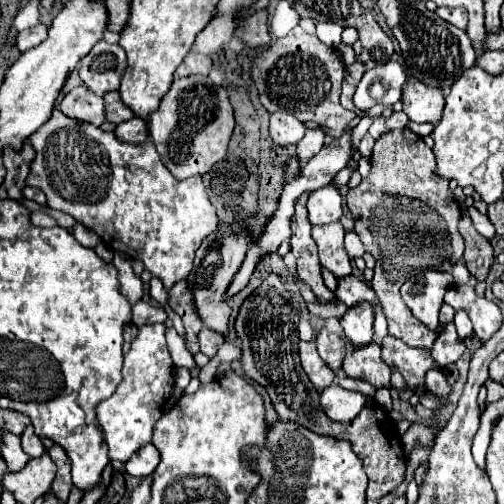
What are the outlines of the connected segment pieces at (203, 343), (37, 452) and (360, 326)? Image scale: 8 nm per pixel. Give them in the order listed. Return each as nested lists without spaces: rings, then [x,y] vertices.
[[[207,326],[201,328],[201,332],[199,332],[199,346],[201,346],[201,352],[205,356],[213,358],[221,344],[223,344],[223,336],[219,332],[215,332],[215,330],[207,328]]]
[[[27,426],[27,430],[21,434],[21,446],[23,446],[25,454],[31,456],[31,458],[37,458],[37,456],[41,456],[45,452],[41,440],[33,432],[33,426]]]
[[[367,302],[351,306],[347,314],[341,318],[341,326],[351,344],[355,346],[369,344],[373,336],[373,308]]]

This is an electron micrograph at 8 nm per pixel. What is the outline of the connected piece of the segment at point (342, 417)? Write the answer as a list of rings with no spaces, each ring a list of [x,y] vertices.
[[[331,384],[321,392],[321,410],[335,422],[347,422],[363,410],[365,398],[359,392],[345,390],[337,384]]]

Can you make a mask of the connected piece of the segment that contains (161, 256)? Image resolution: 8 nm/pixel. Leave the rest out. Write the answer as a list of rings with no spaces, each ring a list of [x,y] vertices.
[[[59,108],[53,110],[53,118],[45,122],[29,140],[37,156],[31,162],[27,186],[43,190],[49,208],[73,216],[77,222],[97,232],[113,250],[121,250],[133,260],[143,260],[145,268],[163,282],[165,290],[169,290],[177,280],[189,276],[195,250],[219,222],[199,174],[187,180],[177,180],[161,162],[161,156],[151,140],[141,146],[119,142],[115,132],[105,132],[99,126],[67,118]]]

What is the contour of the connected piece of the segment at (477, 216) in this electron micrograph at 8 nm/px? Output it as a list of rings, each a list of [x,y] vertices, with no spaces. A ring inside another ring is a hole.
[[[471,206],[467,212],[469,212],[469,218],[471,218],[475,230],[477,230],[483,238],[493,240],[493,238],[495,238],[495,226],[491,224],[491,220],[489,220],[485,214],[481,214],[475,206]]]

